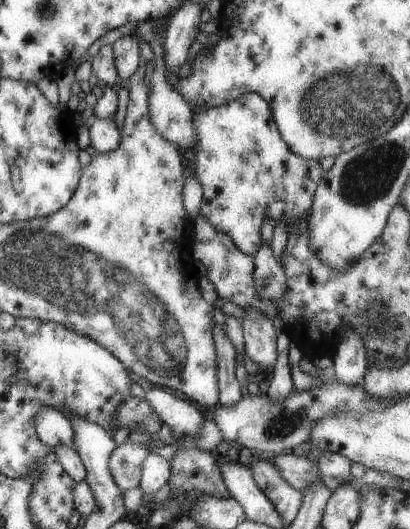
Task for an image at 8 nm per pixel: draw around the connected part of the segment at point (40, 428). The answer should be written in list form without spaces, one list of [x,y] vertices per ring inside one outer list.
[[[42,407],[34,424],[42,442],[53,448],[63,445],[75,450],[75,436],[71,420],[59,409]]]

